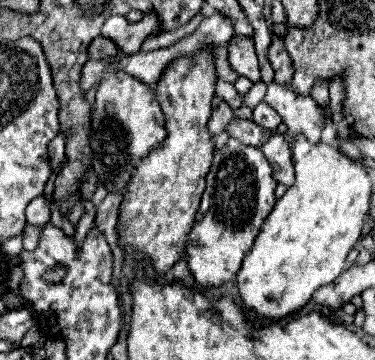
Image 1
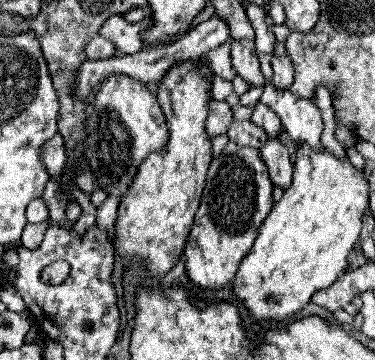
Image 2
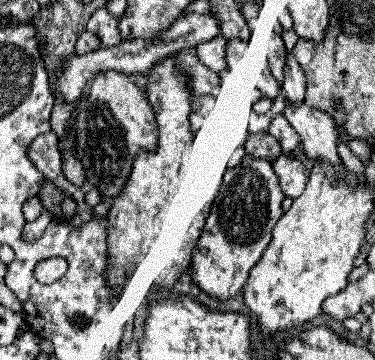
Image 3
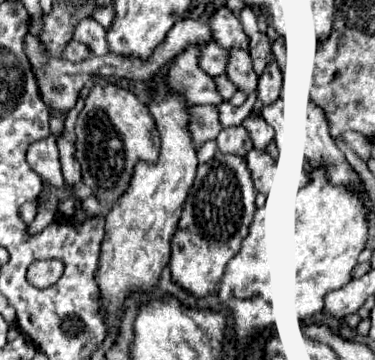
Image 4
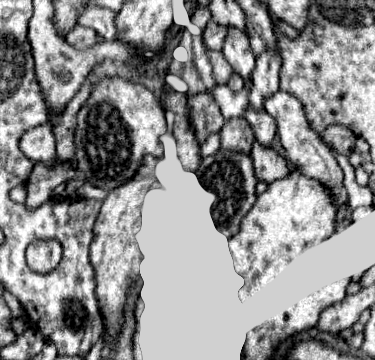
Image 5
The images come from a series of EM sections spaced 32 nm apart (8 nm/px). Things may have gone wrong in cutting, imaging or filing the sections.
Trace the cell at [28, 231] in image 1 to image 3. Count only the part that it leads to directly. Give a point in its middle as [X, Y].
[32, 231]

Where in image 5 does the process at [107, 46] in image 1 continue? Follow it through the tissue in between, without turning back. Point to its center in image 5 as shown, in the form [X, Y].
[83, 38]

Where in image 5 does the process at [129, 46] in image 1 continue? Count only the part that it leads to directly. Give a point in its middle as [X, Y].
[103, 21]

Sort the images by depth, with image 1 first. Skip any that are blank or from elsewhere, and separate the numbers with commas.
1, 2, 3, 4, 5

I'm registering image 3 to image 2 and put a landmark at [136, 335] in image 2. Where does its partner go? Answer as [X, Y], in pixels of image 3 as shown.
[143, 339]

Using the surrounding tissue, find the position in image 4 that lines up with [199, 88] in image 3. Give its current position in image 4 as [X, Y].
[200, 97]

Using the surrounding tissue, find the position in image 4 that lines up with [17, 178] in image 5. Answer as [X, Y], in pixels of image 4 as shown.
[24, 194]

